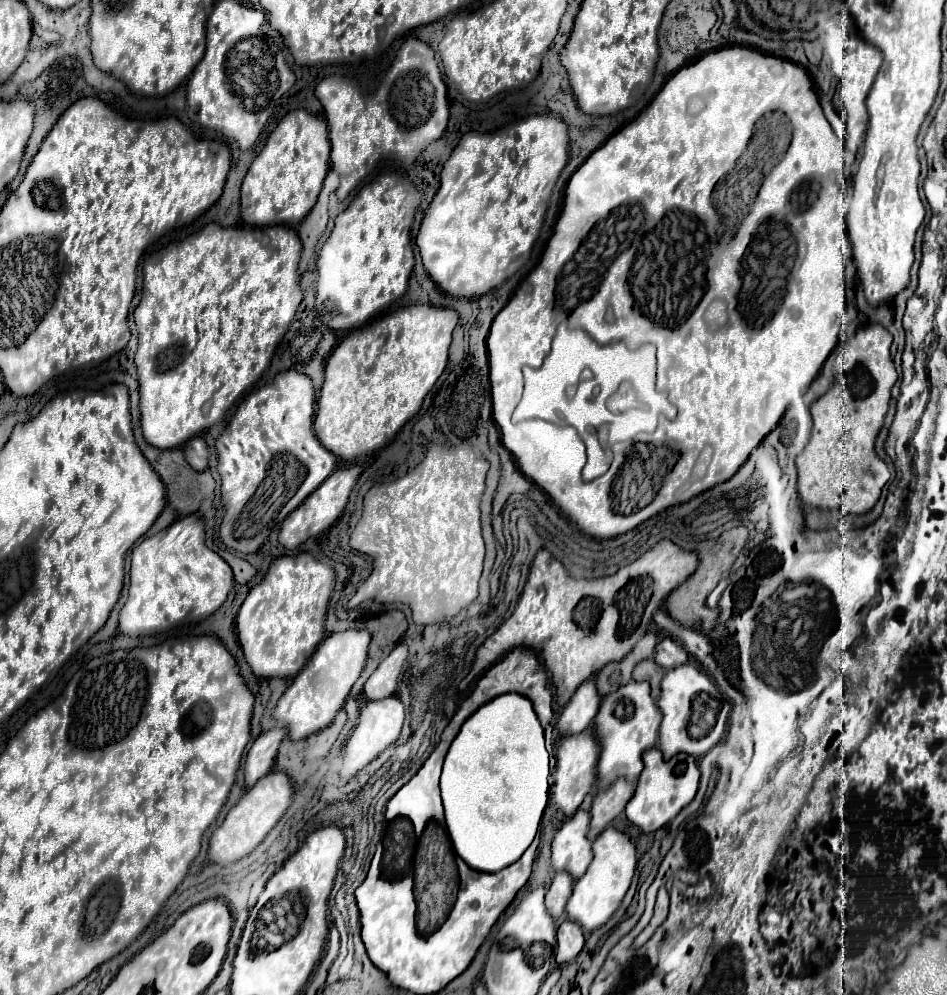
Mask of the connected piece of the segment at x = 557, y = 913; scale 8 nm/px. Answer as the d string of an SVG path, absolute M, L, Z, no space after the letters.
M557 872L555 878L553 878L553 884L551 888L547 890L547 896L545 896L545 906L547 906L547 912L557 920L563 916L565 912L565 904L569 900L573 892L573 878L571 874L567 872Z

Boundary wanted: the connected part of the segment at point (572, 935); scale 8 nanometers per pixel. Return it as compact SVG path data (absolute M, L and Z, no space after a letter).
M565 920L561 926L559 926L559 932L557 932L557 964L569 964L577 958L577 954L581 952L583 944L585 944L585 936L583 936L583 930L577 922L571 922L571 920Z

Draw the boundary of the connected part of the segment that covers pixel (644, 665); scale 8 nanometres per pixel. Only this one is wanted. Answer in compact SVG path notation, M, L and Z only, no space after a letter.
M653 658L639 662L637 668L633 670L633 680L637 680L637 682L647 680L651 684L651 696L655 700L659 698L659 684L661 684L663 676L665 676L665 670L661 666L657 666L657 662Z

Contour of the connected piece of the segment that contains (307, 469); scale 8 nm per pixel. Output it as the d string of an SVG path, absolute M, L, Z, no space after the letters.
M287 370L277 374L275 382L255 390L247 404L251 402L251 408L255 404L255 422L261 430L267 430L267 438L271 444L271 450L277 454L283 452L293 452L299 456L299 490L293 494L293 502L289 504L291 510L295 510L333 470L337 464L337 456L333 456L317 438L313 432L313 414L315 414L315 390L309 380L309 376L297 372L297 370Z

